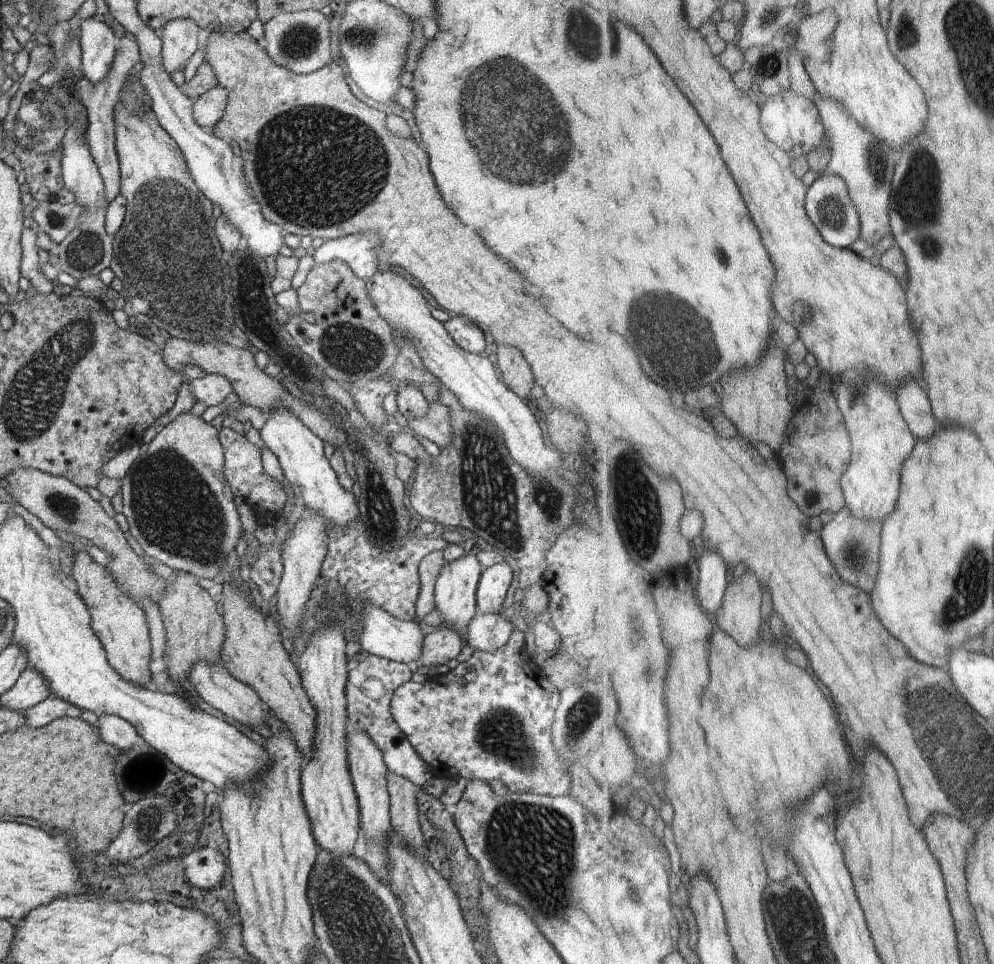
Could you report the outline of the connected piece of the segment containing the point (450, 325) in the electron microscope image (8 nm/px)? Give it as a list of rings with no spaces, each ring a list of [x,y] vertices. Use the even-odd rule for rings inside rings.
[[[452,316],[444,323],[444,327],[451,340],[465,352],[479,355],[485,351],[485,333],[474,322],[470,322],[462,316]]]

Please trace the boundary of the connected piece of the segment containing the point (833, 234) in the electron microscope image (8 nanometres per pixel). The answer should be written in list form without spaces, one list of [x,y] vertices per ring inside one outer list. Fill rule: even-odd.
[[[824,175],[811,186],[807,208],[812,221],[821,229],[822,235],[836,247],[852,248],[854,242],[863,238],[864,222],[861,210],[855,204],[848,182],[839,175]]]

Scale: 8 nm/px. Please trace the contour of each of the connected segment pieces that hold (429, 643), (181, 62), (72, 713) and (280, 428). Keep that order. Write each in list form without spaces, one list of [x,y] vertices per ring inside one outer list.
[[[448,626],[440,628],[438,632],[425,636],[419,658],[411,666],[432,670],[434,667],[447,665],[451,660],[458,658],[465,645],[464,637],[454,633],[454,630]]]
[[[189,19],[171,21],[160,31],[161,64],[168,75],[185,67],[202,44],[204,32]]]
[[[50,695],[37,706],[24,712],[26,725],[31,728],[43,728],[58,718],[71,717],[81,719],[83,712],[72,704]]]
[[[275,409],[266,416],[266,424],[259,431],[266,447],[280,461],[285,479],[292,487],[298,487],[304,497],[304,507],[321,515],[336,527],[348,527],[359,516],[357,500],[351,491],[345,490],[338,481],[332,466],[333,460],[326,458],[324,442],[309,430],[301,420],[287,409]]]

